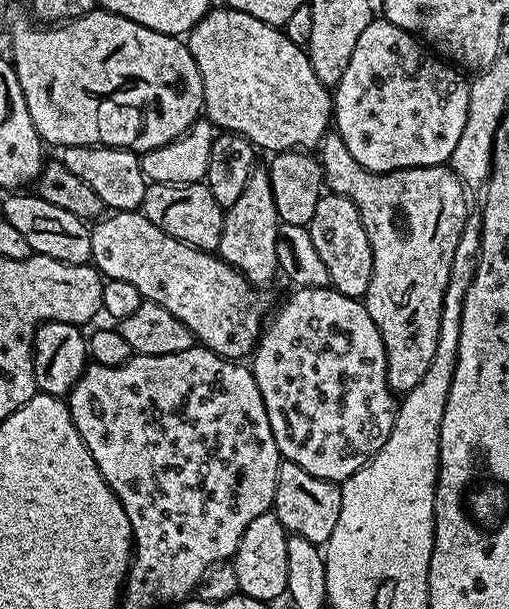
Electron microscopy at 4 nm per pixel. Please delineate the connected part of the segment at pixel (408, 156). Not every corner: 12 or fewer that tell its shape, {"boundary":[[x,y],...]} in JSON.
{"boundary":[[375,20],[332,122],[373,174],[449,163],[467,75]]}

